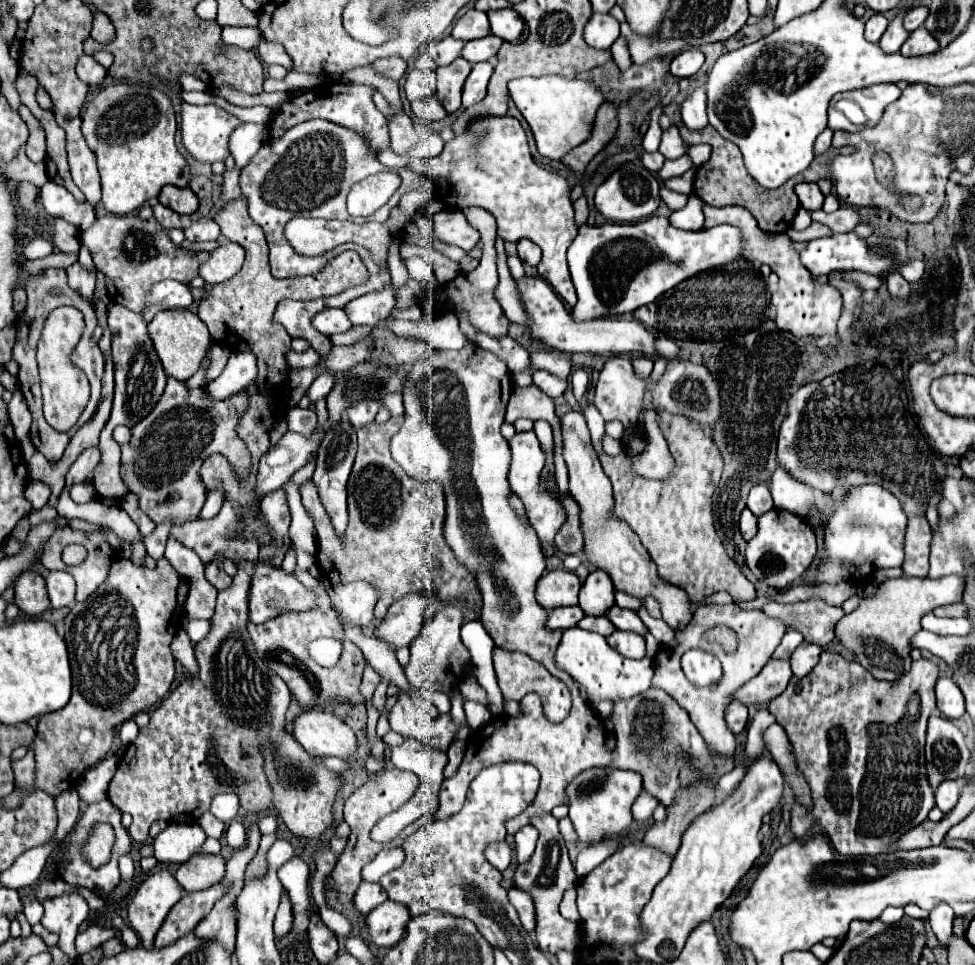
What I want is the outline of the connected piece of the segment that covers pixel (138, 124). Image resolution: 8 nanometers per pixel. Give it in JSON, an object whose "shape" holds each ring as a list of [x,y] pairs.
{"shape":[[[112,84],[106,86],[82,114],[82,132],[88,146],[98,156],[98,170],[102,178],[102,204],[112,214],[130,214],[138,210],[146,200],[156,198],[162,186],[172,184],[186,188],[190,180],[190,170],[186,158],[176,146],[176,114],[168,96],[158,90],[150,90],[142,84]]]}

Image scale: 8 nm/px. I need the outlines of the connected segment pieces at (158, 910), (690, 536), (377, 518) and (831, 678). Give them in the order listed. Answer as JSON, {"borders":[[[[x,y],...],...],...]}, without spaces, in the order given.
{"borders":[[[[166,868],[154,870],[140,884],[128,906],[128,920],[136,934],[140,934],[144,948],[154,948],[158,928],[182,894],[182,886],[178,886],[178,880]]],[[[658,412],[660,428],[666,434],[670,454],[676,458],[674,474],[668,480],[640,478],[630,470],[630,458],[602,454],[602,466],[613,487],[614,514],[624,518],[638,534],[642,546],[658,566],[658,576],[682,588],[690,602],[698,604],[706,596],[726,590],[734,598],[756,598],[754,584],[742,574],[740,566],[726,554],[722,540],[716,536],[712,520],[712,494],[720,482],[722,456],[710,436],[700,426],[682,416]]],[[[390,418],[384,424],[372,422],[370,426],[362,426],[358,430],[358,454],[356,462],[348,480],[348,514],[350,522],[344,532],[344,536],[334,534],[334,526],[330,526],[330,518],[320,504],[316,486],[312,480],[306,480],[300,486],[302,504],[306,512],[312,516],[316,526],[316,538],[318,538],[318,566],[324,572],[322,576],[330,580],[330,584],[348,584],[348,582],[370,582],[378,590],[378,604],[376,604],[376,618],[378,612],[386,612],[392,602],[396,602],[400,596],[396,596],[396,586],[404,586],[404,594],[412,590],[438,590],[438,598],[442,602],[448,600],[462,600],[468,606],[480,606],[482,598],[474,584],[474,576],[468,574],[468,570],[458,562],[456,554],[450,550],[450,546],[444,540],[444,520],[446,520],[446,496],[442,490],[442,484],[430,484],[430,482],[416,482],[416,478],[410,478],[390,456],[390,440],[400,430],[404,418]]],[[[822,652],[818,666],[808,676],[792,678],[788,688],[770,702],[768,710],[786,730],[794,746],[796,766],[812,794],[812,808],[798,802],[792,806],[790,830],[794,838],[802,838],[812,826],[818,826],[842,856],[876,856],[890,852],[906,830],[926,820],[934,806],[934,790],[926,778],[924,740],[928,716],[936,708],[936,680],[938,668],[930,660],[914,662],[908,674],[896,682],[888,682],[874,680],[872,674],[854,660],[844,660],[836,652]]]]}

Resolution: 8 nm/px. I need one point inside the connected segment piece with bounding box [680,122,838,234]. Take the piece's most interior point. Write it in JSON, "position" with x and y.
{"position":[723,181]}

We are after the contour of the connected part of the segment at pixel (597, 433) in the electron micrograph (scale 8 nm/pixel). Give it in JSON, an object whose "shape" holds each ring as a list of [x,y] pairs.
{"shape":[[[584,404],[582,412],[584,412],[586,422],[588,422],[588,430],[590,430],[590,436],[592,436],[592,446],[600,454],[602,452],[602,438],[604,438],[604,424],[606,422],[600,418],[598,410],[592,404]]]}

